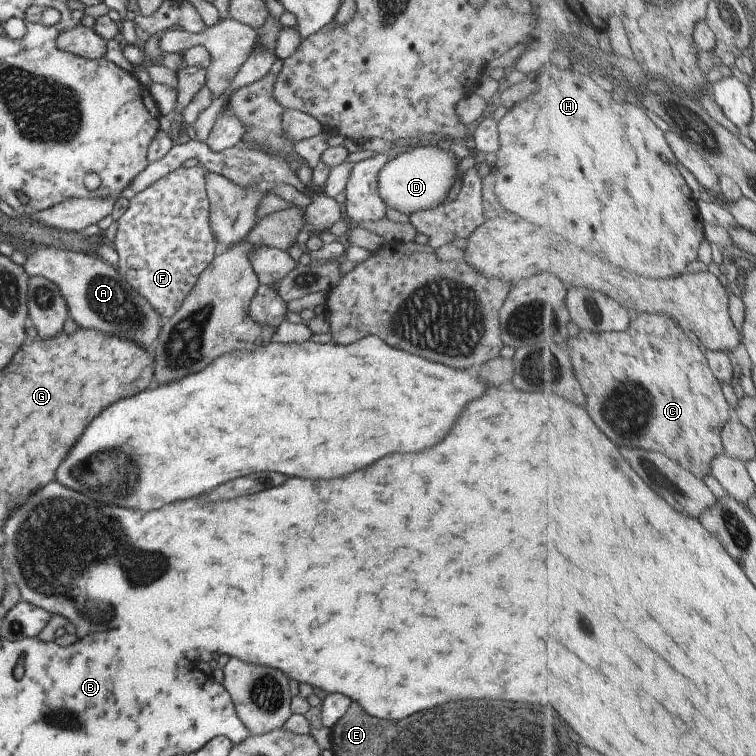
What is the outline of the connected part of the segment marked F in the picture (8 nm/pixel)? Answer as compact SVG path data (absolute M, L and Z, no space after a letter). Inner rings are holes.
M200 163L192 168L178 167L129 198L129 207L117 220L117 232L110 243L119 257L115 265L124 281L160 316L167 320L182 305L199 275L217 256L217 242L209 228L210 205L205 190L205 172Z

